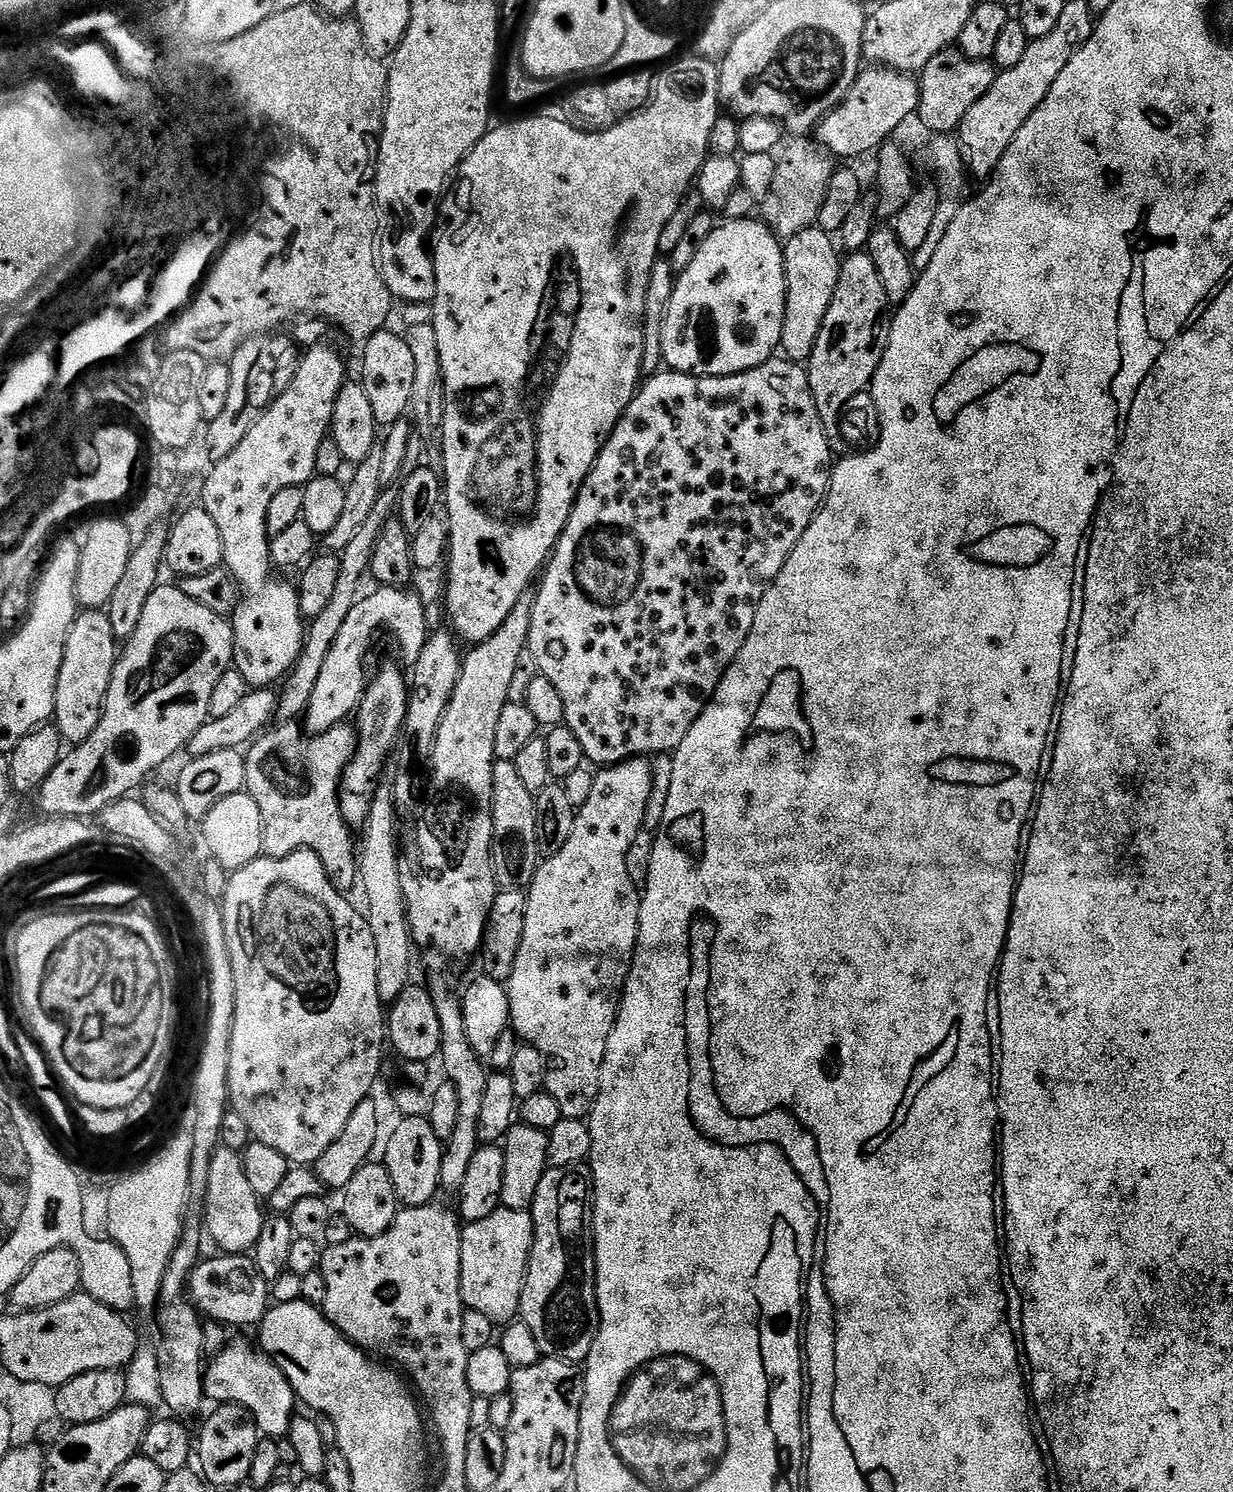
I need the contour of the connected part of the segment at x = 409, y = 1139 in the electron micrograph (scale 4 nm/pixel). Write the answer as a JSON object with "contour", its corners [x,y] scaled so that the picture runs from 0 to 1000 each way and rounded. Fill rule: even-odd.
{"contour":[[[346,747],[328,748],[324,752],[325,753],[315,761],[314,759],[310,775],[310,779],[316,787],[316,792],[320,792],[322,805],[328,810],[350,807],[354,804],[354,799],[358,798],[357,785],[360,767],[355,760],[352,760],[352,755],[349,755]]]}

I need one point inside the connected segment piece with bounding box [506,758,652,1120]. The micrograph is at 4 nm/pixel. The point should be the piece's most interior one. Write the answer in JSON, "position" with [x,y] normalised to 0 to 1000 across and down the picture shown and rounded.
{"position":[473,611]}

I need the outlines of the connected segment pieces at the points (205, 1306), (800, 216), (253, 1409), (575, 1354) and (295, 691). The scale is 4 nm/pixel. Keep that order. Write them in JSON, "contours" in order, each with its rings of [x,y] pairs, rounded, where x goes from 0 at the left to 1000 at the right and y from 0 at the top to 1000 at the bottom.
{"contours":[[[[175,840],[173,845],[163,844],[156,852],[151,865],[160,879],[182,889],[210,888],[219,876],[218,859],[214,858],[201,840]]],[[[655,91],[637,93],[629,103],[629,106],[628,122],[624,122],[621,133],[616,135],[615,142],[630,159],[638,162],[644,160],[644,157],[650,157],[650,154],[659,152],[664,148],[667,135],[670,135],[670,125],[673,125],[676,115],[676,107],[664,96],[659,95]]],[[[186,900],[184,903],[174,910],[171,910],[165,920],[165,934],[170,939],[176,938],[176,942],[195,941],[208,952],[208,956],[215,963],[233,963],[234,956],[237,955],[238,947],[242,944],[242,939],[238,933],[235,926],[229,921],[229,918],[224,915],[224,912],[215,909],[213,905],[207,903],[200,903],[198,901]]],[[[474,780],[445,783],[430,810],[431,840],[422,871],[421,884],[433,894],[438,908],[476,912],[487,891],[483,872],[483,834],[480,827],[480,786]]],[[[321,326],[312,326],[309,329],[307,336],[303,342],[297,347],[297,350],[287,358],[287,361],[279,367],[275,371],[276,381],[274,382],[274,390],[271,395],[271,399],[268,400],[268,404],[264,405],[264,409],[258,412],[249,419],[247,427],[247,434],[243,436],[243,440],[240,442],[240,446],[230,456],[225,464],[225,471],[224,473],[224,480],[230,484],[238,484],[246,481],[250,477],[251,465],[255,465],[255,460],[258,460],[258,452],[261,450],[261,446],[264,444],[264,438],[273,432],[274,422],[277,422],[277,419],[281,417],[281,414],[284,412],[284,409],[293,401],[292,391],[294,390],[302,382],[302,375],[303,374],[303,366],[307,366],[307,361],[310,358],[310,354],[313,350],[319,348],[320,341],[324,336],[324,327]]]]}

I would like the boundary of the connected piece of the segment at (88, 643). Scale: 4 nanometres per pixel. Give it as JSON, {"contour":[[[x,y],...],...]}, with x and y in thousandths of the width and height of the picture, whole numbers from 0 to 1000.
{"contour":[[[66,410],[57,420],[57,425],[54,428],[45,460],[44,487],[49,490],[49,494],[56,499],[65,499],[70,495],[73,495],[73,492],[76,492],[84,475],[86,462],[89,460],[95,442],[96,430],[92,425],[92,420],[89,420],[87,410]]]}

